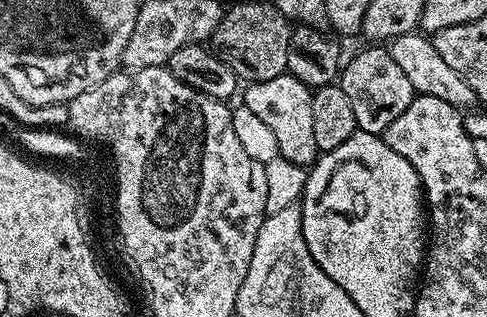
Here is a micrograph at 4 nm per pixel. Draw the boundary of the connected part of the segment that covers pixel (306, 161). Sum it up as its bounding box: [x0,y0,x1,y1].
[243,73,319,169]

